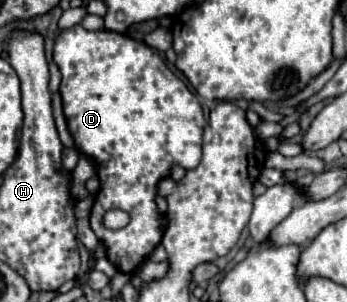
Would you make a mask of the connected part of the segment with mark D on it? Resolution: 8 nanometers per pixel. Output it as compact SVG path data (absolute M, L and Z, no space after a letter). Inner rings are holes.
M75 25L75 27L63 31L63 33L59 35L59 39L55 41L55 47L53 47L53 61L55 61L55 65L59 67L59 71L61 71L61 75L63 75L59 93L61 93L61 97L63 97L63 109L65 109L67 125L69 125L69 131L71 131L71 135L73 135L73 139L75 139L75 145L77 145L77 149L79 149L81 153L85 153L87 157L95 159L95 161L97 161L97 167L99 167L99 173L97 173L97 175L99 175L99 181L101 181L101 191L97 193L97 199L95 199L93 209L91 209L91 219L89 219L91 229L93 229L95 235L105 243L109 261L111 261L119 271L131 273L131 271L135 271L135 269L141 265L143 257L147 257L147 255L157 247L157 243L159 243L161 237L163 237L163 227L167 225L165 215L161 215L161 213L157 211L157 205L155 205L155 201L153 201L155 195L157 195L157 183L159 183L159 179L163 179L163 177L167 177L167 175L171 173L171 167L173 167L173 165L181 165L183 169L193 169L193 167L199 165L199 161L201 161L203 129L205 129L207 121L205 121L205 117L203 117L201 105L199 105L199 101L195 99L195 95L187 89L187 85L185 85L181 79L177 79L177 77L167 69L167 65L165 65L163 59L159 57L159 51L157 51L157 49L151 49L151 47L145 45L143 41L135 41L135 39L123 35L123 33L105 31L105 29L101 29L101 31L87 31L87 29L83 29L81 25ZM111 209L121 209L121 211L129 213L129 217L131 217L129 225L123 227L123 229L115 229L115 231L113 231L113 229L107 229L107 227L103 225L103 215L105 215L107 211L111 211Z

